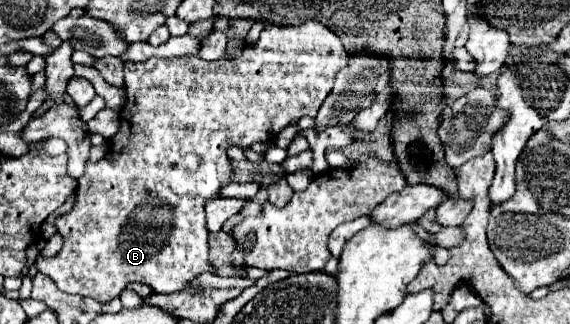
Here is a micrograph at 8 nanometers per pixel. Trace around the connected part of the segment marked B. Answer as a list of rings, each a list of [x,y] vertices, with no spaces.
[[[304,22],[300,26],[278,26],[270,24],[262,30],[260,40],[256,44],[246,44],[242,48],[242,54],[238,58],[220,58],[214,62],[202,60],[200,56],[182,56],[182,58],[148,58],[144,62],[124,62],[124,80],[126,80],[126,104],[120,110],[120,130],[108,140],[108,154],[98,160],[98,162],[88,162],[86,164],[86,174],[78,180],[78,192],[76,192],[76,202],[70,212],[66,212],[62,218],[58,218],[56,226],[58,232],[64,236],[64,246],[62,250],[52,256],[52,258],[36,258],[38,272],[48,274],[56,286],[62,292],[68,294],[78,294],[78,296],[90,296],[102,304],[112,302],[114,298],[120,296],[120,292],[126,288],[130,282],[144,282],[148,284],[154,292],[170,294],[170,292],[180,292],[184,290],[186,282],[198,276],[200,272],[214,272],[210,262],[208,262],[208,228],[204,222],[204,206],[210,202],[210,198],[218,198],[220,190],[234,180],[234,170],[232,170],[232,160],[228,156],[228,148],[250,148],[254,142],[264,142],[276,138],[280,130],[284,130],[288,124],[298,122],[302,116],[312,116],[316,118],[318,108],[322,106],[324,98],[330,94],[334,86],[336,74],[348,64],[346,50],[340,42],[338,36],[332,34],[326,26],[320,22]]]

